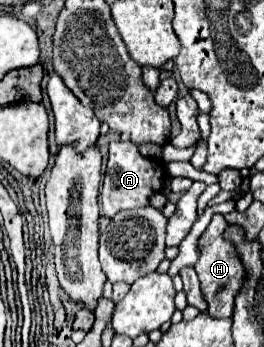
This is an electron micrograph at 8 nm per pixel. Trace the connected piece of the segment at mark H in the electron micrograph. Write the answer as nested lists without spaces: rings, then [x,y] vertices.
[[[215,214],[211,224],[199,238],[201,254],[195,264],[195,270],[197,270],[199,282],[201,282],[201,292],[207,302],[207,314],[213,318],[231,318],[233,306],[235,306],[235,296],[241,290],[243,278],[245,278],[245,268],[241,264],[241,258],[237,256],[233,244],[223,236],[225,228],[227,228],[225,218],[221,214]]]

